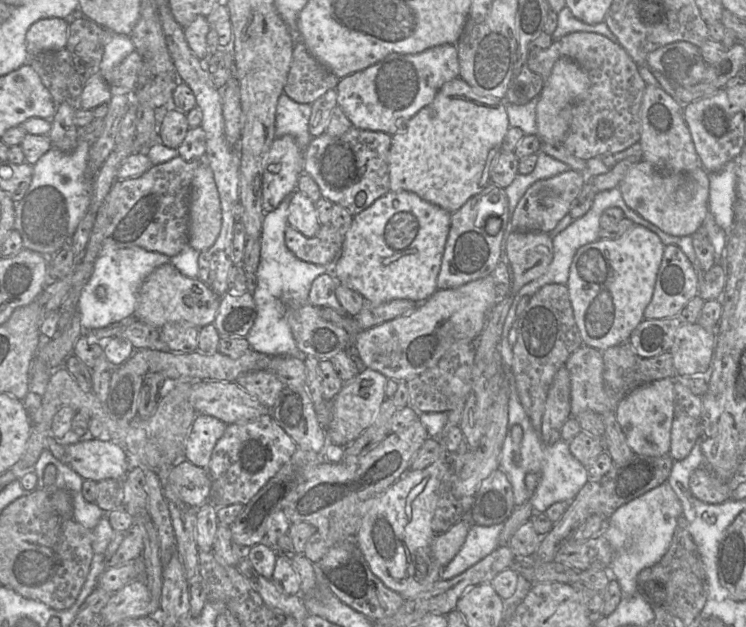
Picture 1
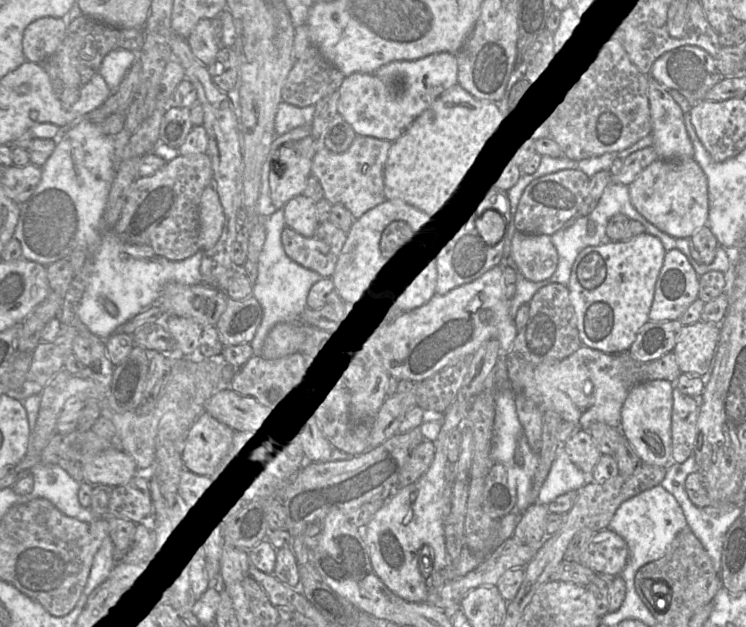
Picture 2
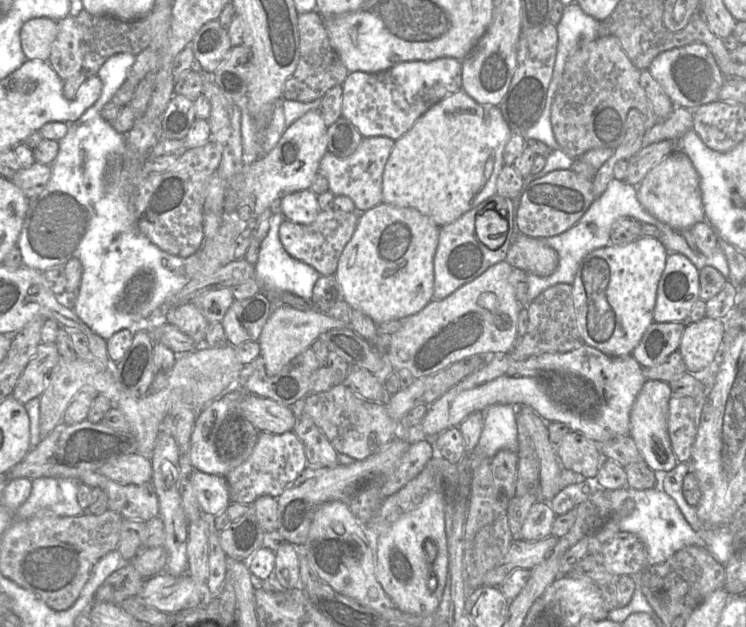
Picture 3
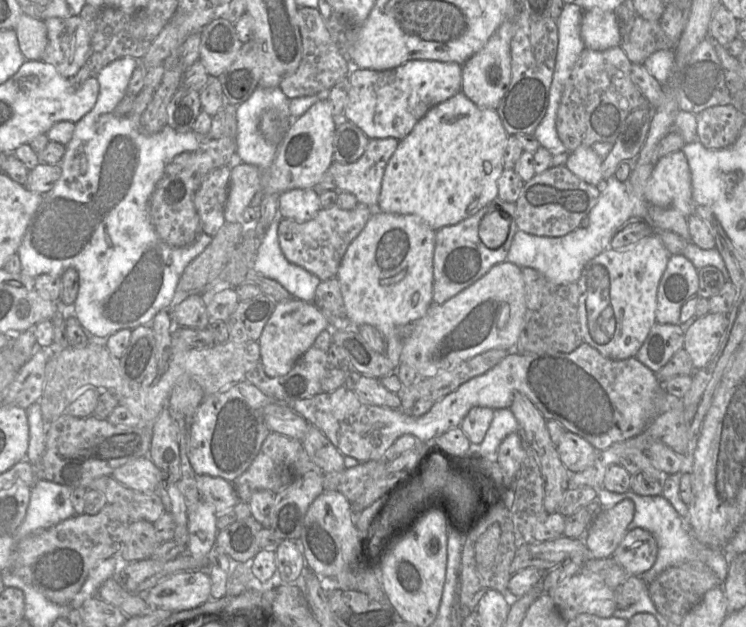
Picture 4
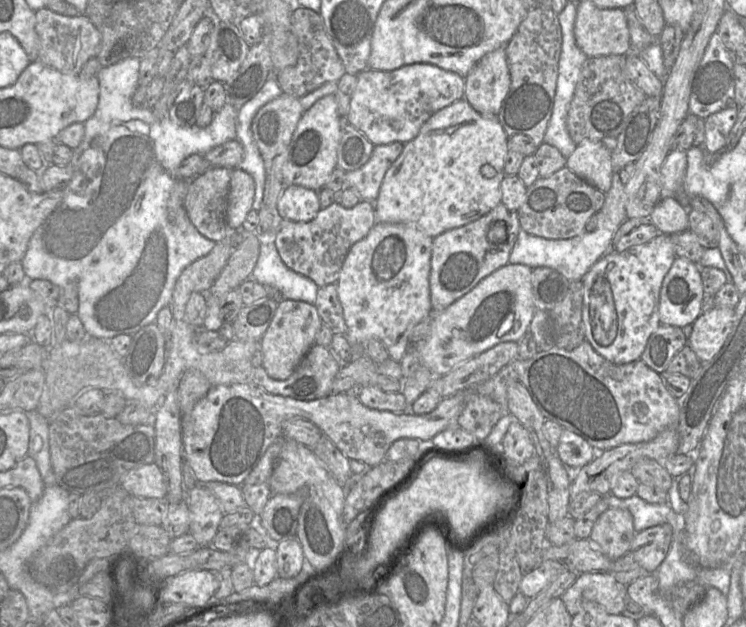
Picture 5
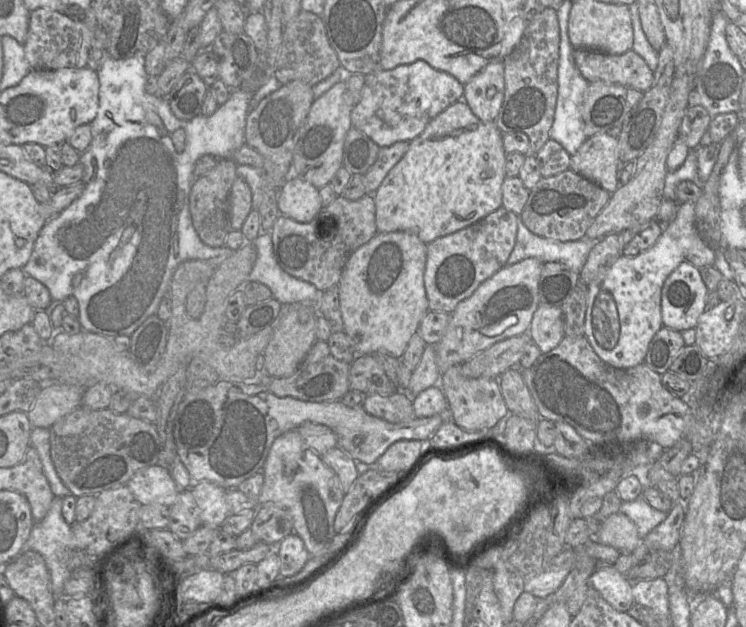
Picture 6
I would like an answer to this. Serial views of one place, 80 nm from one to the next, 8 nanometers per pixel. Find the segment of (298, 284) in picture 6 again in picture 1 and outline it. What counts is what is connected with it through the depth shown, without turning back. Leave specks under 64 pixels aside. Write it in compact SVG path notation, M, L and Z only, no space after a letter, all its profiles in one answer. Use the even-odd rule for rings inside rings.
M290 196L263 218L260 236L260 262L256 271L258 280L253 293L257 315L246 339L252 350L269 356L303 358L298 349L291 329L286 321L289 308L299 308L308 304L309 292L313 281L321 275L332 272L332 266L320 266L298 259L285 244L285 230L288 226Z

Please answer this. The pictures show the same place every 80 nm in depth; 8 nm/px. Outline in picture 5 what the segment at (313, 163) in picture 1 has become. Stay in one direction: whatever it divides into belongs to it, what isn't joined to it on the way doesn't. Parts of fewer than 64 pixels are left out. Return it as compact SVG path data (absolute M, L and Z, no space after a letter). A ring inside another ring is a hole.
M399 141L374 146L365 165L345 173L345 188L355 190L361 200L374 203L387 170L399 157L403 148L404 144Z

